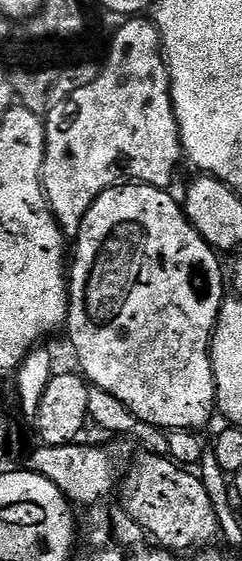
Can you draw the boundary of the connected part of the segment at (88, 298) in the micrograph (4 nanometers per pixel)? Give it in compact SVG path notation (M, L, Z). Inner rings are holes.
M117 184L112 189L98 196L98 200L86 212L82 220L80 234L74 240L76 246L76 259L70 262L70 297L68 299L68 320L66 331L72 341L72 350L80 361L79 369L83 377L92 386L110 392L139 422L151 426L159 426L165 432L174 430L203 431L203 426L212 418L212 413L217 413L216 381L212 371L212 333L216 330L216 321L220 310L224 307L226 293L226 274L220 271L220 262L217 251L205 240L197 230L192 227L192 221L184 212L184 207L179 201L171 198L168 190L159 190L153 186L143 184Z

